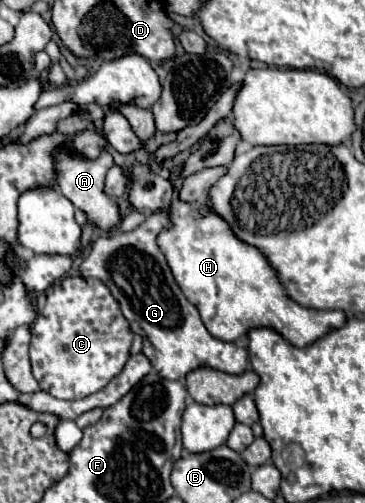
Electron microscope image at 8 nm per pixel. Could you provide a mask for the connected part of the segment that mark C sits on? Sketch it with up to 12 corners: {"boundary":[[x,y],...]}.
{"boundary":[[99,279],[55,281],[31,371],[57,399],[101,391],[133,331]]}

